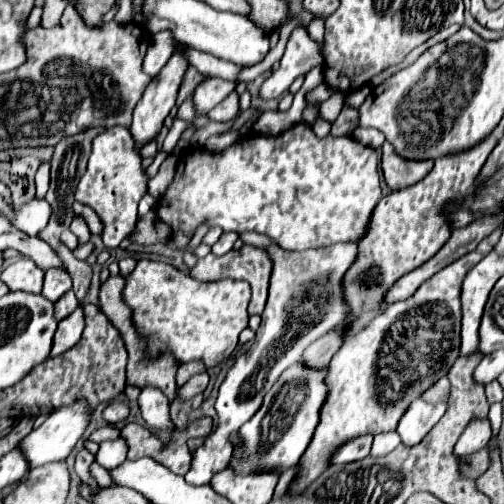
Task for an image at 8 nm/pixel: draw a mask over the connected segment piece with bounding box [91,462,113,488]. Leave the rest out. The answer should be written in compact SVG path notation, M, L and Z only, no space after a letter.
M93 462L93 464L91 464L91 476L93 476L93 478L95 478L95 482L97 482L99 486L103 486L103 488L105 488L105 486L111 486L111 484L113 484L111 476L107 474L107 470L105 470L103 466L99 466L97 462Z

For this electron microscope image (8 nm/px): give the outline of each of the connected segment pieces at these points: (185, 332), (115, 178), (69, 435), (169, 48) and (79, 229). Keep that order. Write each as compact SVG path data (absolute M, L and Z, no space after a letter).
M139 260L135 270L125 276L123 302L131 308L133 326L147 342L145 352L149 358L171 354L179 364L201 360L207 368L213 368L227 360L243 328L247 328L247 304L251 290L247 282L217 280L201 282L181 272L167 262Z
M113 126L103 130L93 140L91 158L87 164L87 172L83 174L75 200L91 206L99 220L103 222L103 242L105 248L117 248L125 236L129 236L137 224L137 204L141 196L147 192L147 178L141 168L141 156L133 150L133 138L127 128Z
M77 402L73 406L61 406L57 412L53 412L37 430L33 430L29 436L25 436L19 442L19 450L23 452L25 460L29 462L29 468L35 466L43 466L47 462L61 462L69 456L69 452L73 450L73 446L77 444L77 440L81 438L87 422L89 422L91 410L87 408L85 402Z
M165 30L161 34L152 35L152 40L144 57L142 69L151 78L159 74L173 53L173 37Z
M75 216L75 218L73 218L73 222L71 222L71 232L79 238L79 244L85 244L85 242L89 240L89 236L91 236L89 226L87 226L87 222L85 222L81 216Z

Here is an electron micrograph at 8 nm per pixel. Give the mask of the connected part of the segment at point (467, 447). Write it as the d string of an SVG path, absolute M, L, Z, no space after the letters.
M489 418L471 420L471 424L467 424L467 430L463 430L459 440L455 442L455 454L465 456L465 454L473 454L473 452L485 448L491 434L493 432L491 432Z

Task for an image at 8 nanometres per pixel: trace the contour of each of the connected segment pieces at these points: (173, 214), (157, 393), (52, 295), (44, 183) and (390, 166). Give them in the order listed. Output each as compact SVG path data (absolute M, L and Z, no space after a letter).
M295 124L277 134L241 136L223 152L189 150L177 164L175 178L157 202L157 216L171 230L175 248L185 250L201 224L223 228L223 232L259 232L273 238L285 250L321 248L335 242L357 242L367 228L369 216L381 198L377 154L351 136L317 138L309 124Z
M151 386L143 388L141 396L139 396L139 408L141 408L143 420L147 422L149 428L163 430L169 434L175 432L175 424L169 414L169 400L161 390L151 388Z
M49 268L45 272L45 282L41 290L45 298L57 302L69 290L71 290L71 274L65 268Z
M43 162L37 170L37 176L35 176L35 184L37 184L37 196L45 196L47 188L49 188L49 168L51 164L49 162Z
M389 142L383 144L383 174L385 182L391 190L401 190L407 186L413 186L421 182L433 168L431 160L423 162L413 162L413 160L403 160L401 156L395 154Z

